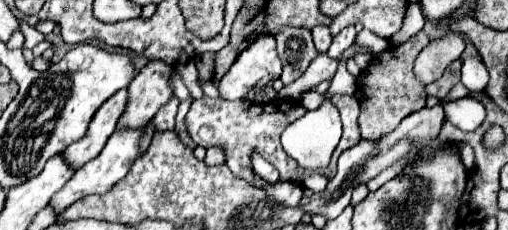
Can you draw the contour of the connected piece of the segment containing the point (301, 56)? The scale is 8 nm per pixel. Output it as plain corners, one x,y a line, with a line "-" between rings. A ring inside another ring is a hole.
283,28
277,36
277,52
283,62
283,84
297,80
317,56
317,50
311,40
311,32
303,28

